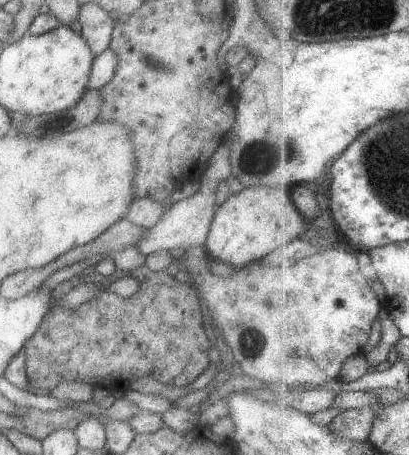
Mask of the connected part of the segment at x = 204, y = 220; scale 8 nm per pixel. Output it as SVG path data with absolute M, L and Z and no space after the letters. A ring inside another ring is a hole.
M198 190L194 195L180 199L176 203L167 202L166 211L160 221L148 228L148 233L142 241L138 241L135 249L147 256L155 251L170 251L171 249L190 249L194 245L203 245L210 223L216 213L215 195L213 191Z

